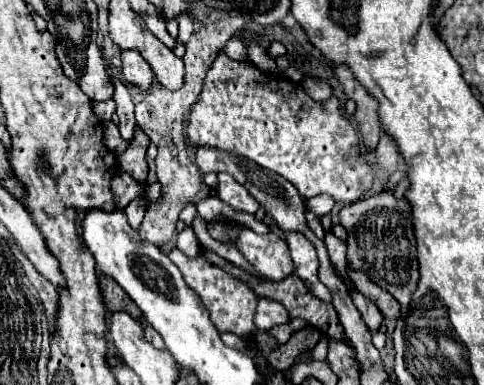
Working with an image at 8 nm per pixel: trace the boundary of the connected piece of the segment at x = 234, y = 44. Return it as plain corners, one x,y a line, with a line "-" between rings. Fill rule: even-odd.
232,36
232,38
226,42
224,52
226,52
230,58
234,58
234,60
248,60
248,56
246,56
246,48
244,48
244,42
242,42
240,38
236,38
236,36

